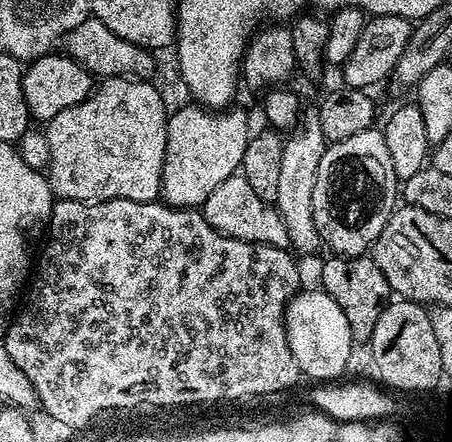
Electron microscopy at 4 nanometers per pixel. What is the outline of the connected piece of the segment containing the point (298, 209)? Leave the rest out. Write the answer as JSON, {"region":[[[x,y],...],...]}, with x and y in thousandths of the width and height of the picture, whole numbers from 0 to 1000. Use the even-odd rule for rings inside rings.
{"region":[[[668,253],[662,265],[662,287],[628,312],[628,324],[626,362],[617,367],[617,432],[608,457],[613,480],[622,484],[626,505],[635,514],[642,557],[659,575],[692,572],[715,554],[692,493],[692,434],[697,396],[706,396],[706,369],[715,362],[723,335],[719,308],[706,287],[701,253]]]}

